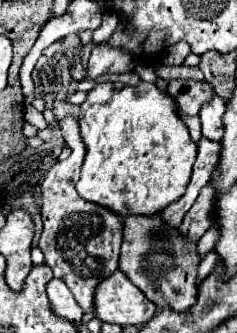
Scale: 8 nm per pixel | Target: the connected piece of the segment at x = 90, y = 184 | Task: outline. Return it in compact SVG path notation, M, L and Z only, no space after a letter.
M112 81L98 83L80 105L80 135L86 145L86 159L76 189L86 201L104 205L118 215L152 215L184 195L196 161L196 143L180 119L176 101L166 91L160 91L156 83L140 81L134 87L124 85L122 89L114 89Z

